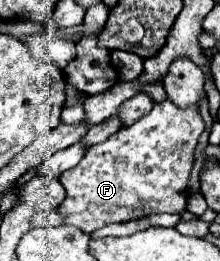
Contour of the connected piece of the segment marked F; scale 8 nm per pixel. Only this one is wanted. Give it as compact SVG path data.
M172 101L154 103L154 109L130 127L98 145L92 145L84 159L60 175L66 199L58 207L66 225L92 233L110 223L134 221L154 213L184 213L188 181L194 167L194 147L204 121L196 109L180 109Z

